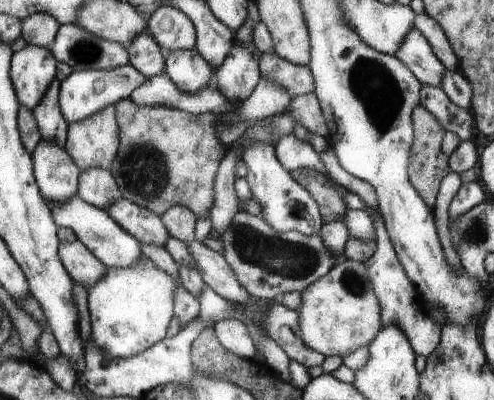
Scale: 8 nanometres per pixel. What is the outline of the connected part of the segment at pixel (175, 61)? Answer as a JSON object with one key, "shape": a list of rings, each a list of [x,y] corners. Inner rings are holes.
{"shape":[[[195,48],[166,52],[166,60],[165,73],[186,93],[196,95],[215,82],[213,68]]]}

